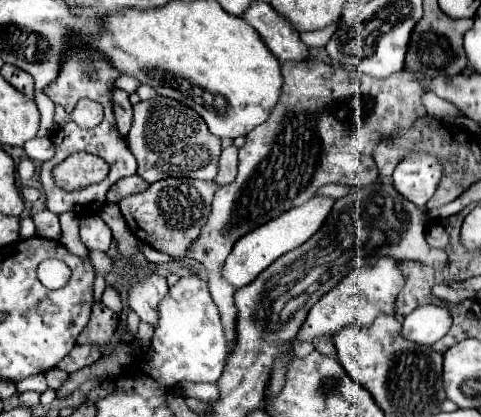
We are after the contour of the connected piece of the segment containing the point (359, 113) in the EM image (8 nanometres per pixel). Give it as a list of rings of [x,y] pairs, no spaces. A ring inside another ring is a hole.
[[[306,60],[306,62],[284,62],[282,76],[284,76],[284,88],[282,88],[278,106],[272,110],[266,124],[256,126],[246,136],[246,144],[244,148],[240,148],[240,156],[238,156],[240,164],[238,164],[236,180],[228,186],[222,186],[216,192],[210,218],[202,228],[200,236],[192,242],[192,246],[188,246],[188,252],[186,252],[186,258],[200,262],[208,272],[210,296],[218,306],[226,344],[230,350],[236,342],[236,316],[238,316],[238,310],[234,306],[236,288],[222,278],[222,266],[224,266],[226,254],[230,254],[236,240],[246,236],[250,230],[274,220],[282,212],[308,202],[320,186],[326,186],[326,184],[366,186],[376,182],[380,176],[372,158],[376,144],[400,130],[408,130],[418,118],[426,114],[426,108],[422,104],[422,94],[424,94],[422,82],[408,68],[400,70],[390,78],[370,78],[366,74],[358,74],[358,70],[334,68],[322,62]]]

